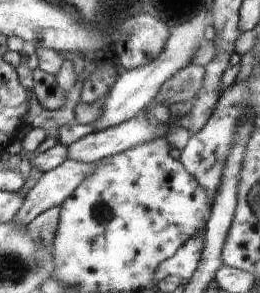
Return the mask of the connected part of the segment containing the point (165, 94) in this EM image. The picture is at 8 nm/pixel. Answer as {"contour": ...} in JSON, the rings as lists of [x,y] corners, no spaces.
{"contour":[[[188,64],[176,71],[159,89],[156,102],[167,106],[191,101],[205,81],[205,66]]]}

